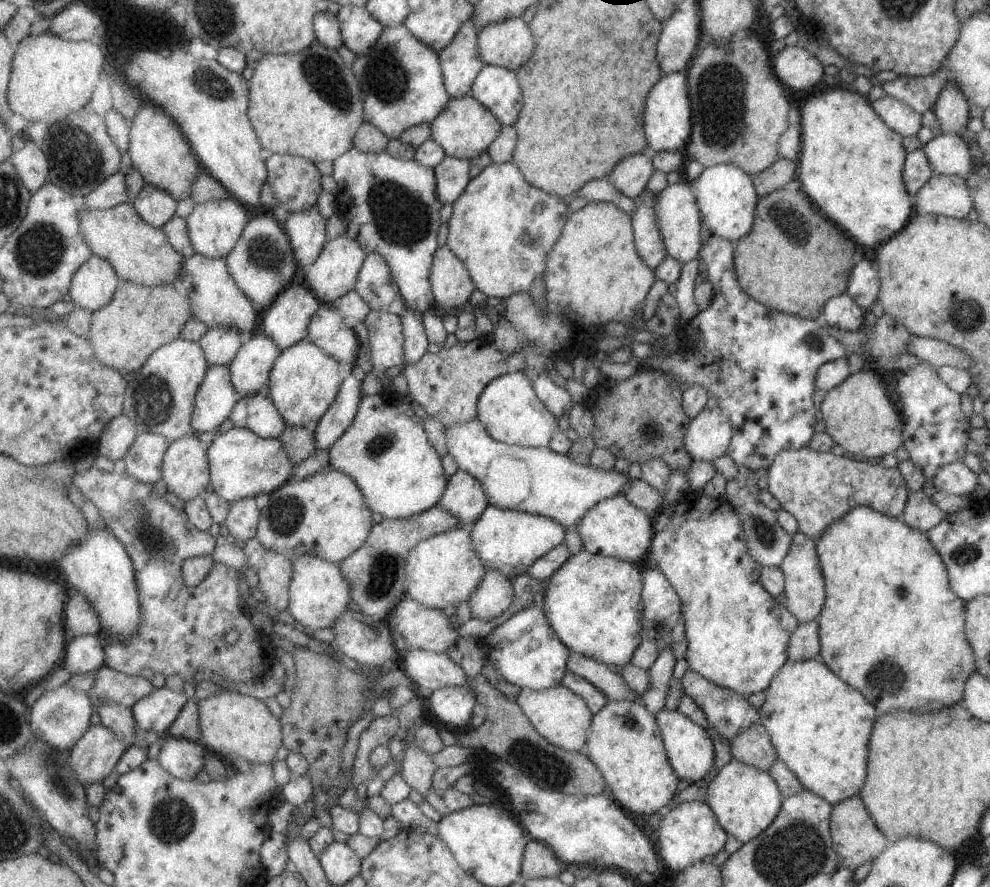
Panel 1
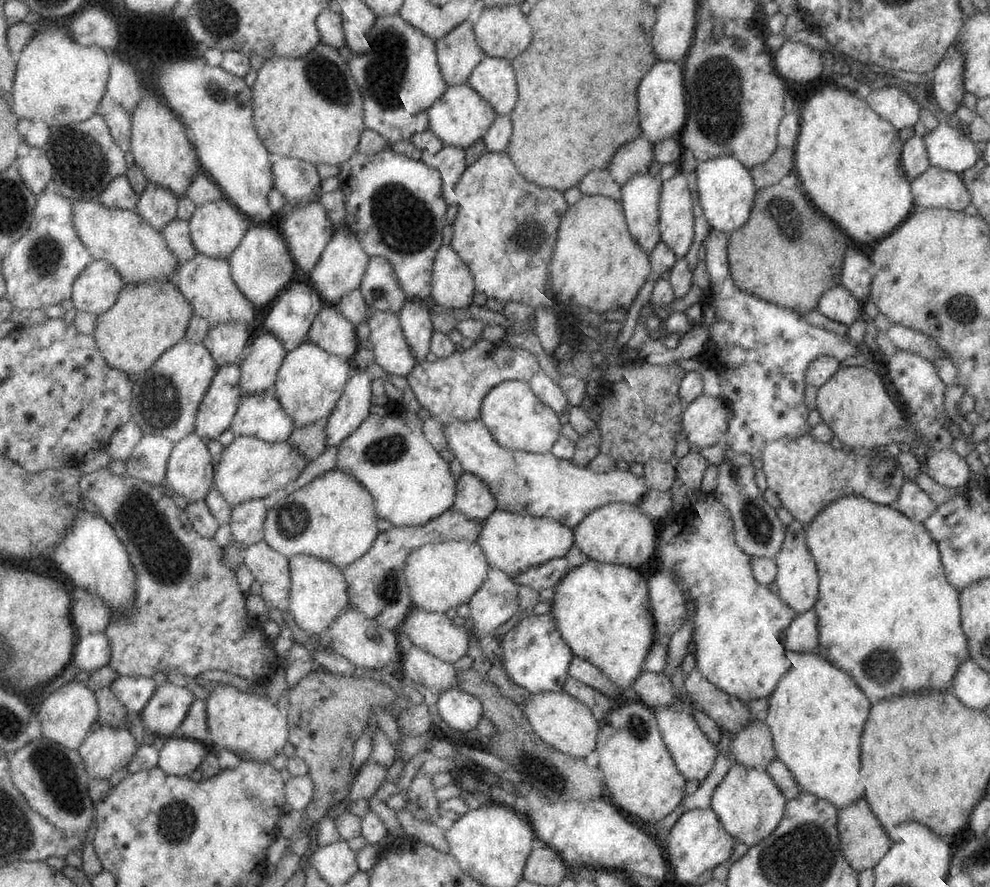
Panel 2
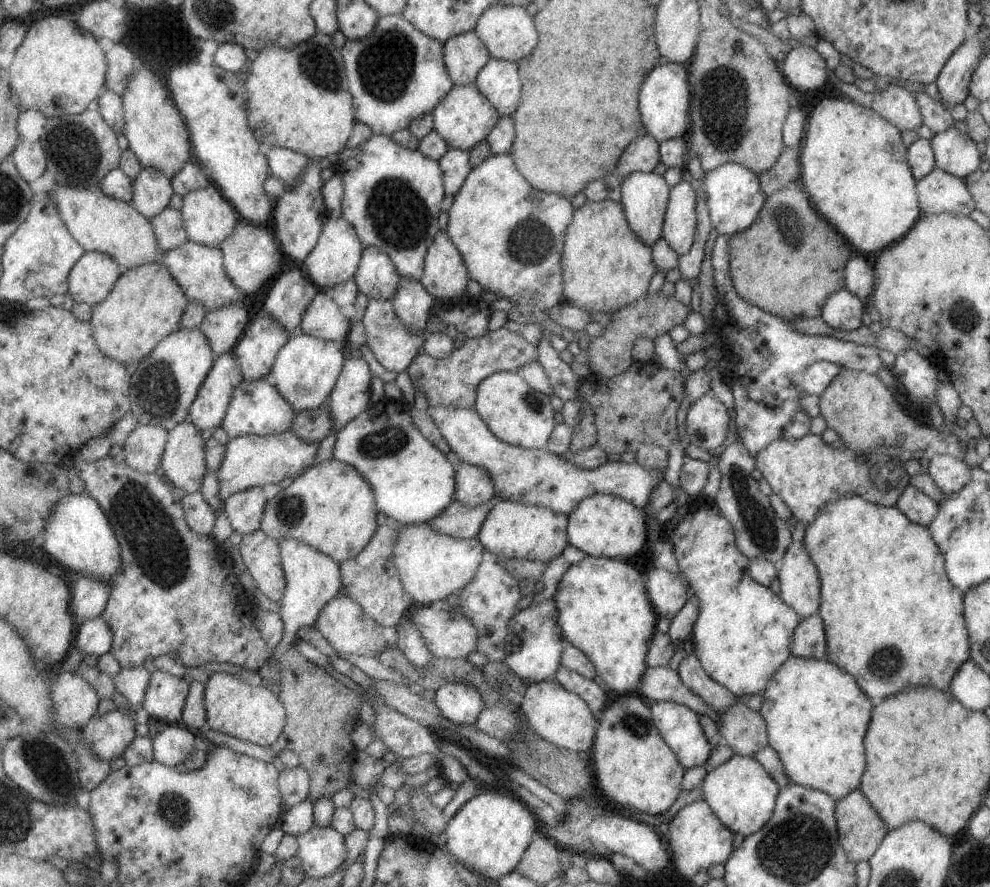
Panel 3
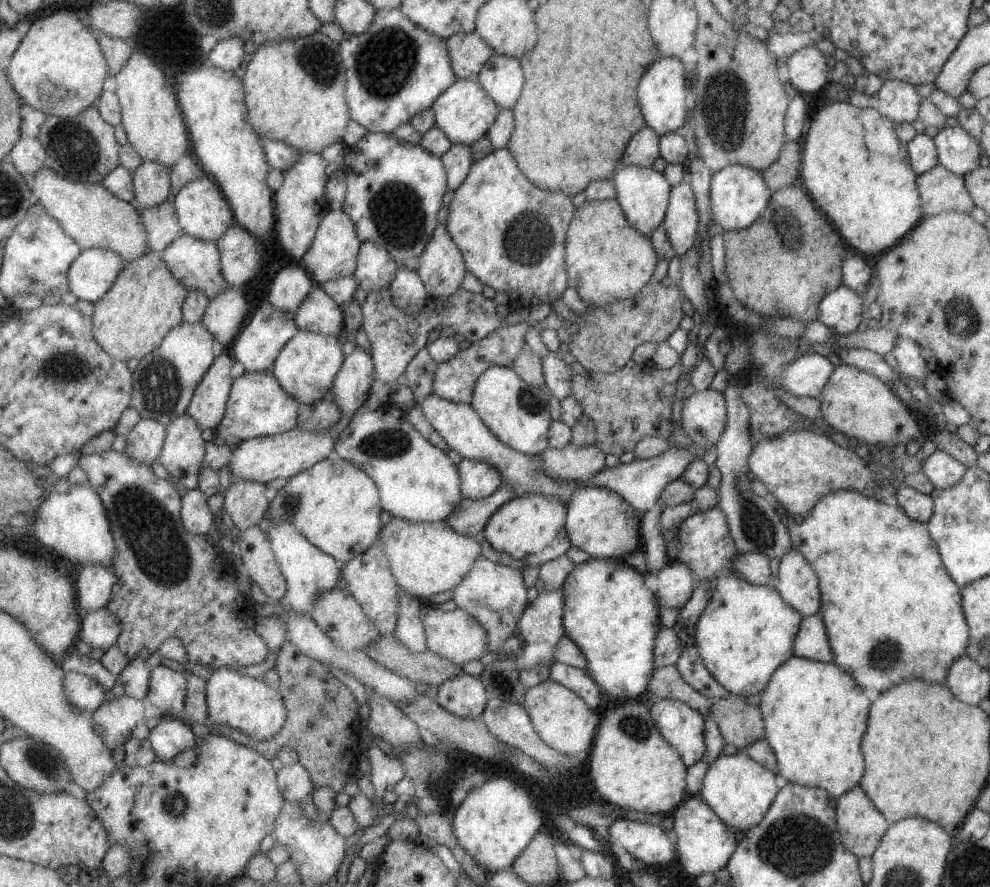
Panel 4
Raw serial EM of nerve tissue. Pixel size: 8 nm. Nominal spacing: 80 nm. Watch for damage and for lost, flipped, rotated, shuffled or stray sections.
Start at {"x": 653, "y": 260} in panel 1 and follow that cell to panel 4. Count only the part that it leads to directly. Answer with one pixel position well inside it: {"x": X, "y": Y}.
{"x": 642, "y": 194}

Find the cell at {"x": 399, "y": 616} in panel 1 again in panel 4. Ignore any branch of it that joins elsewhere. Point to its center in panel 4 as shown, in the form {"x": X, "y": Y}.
{"x": 455, "y": 636}

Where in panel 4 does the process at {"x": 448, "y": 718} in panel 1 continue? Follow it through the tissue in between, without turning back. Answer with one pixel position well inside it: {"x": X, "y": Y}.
{"x": 464, "y": 696}

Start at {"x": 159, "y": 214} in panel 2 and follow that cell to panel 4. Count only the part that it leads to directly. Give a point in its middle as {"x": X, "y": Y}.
{"x": 153, "y": 183}

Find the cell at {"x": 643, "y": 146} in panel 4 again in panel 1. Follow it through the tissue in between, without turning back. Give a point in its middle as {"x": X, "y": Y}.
{"x": 629, "y": 176}

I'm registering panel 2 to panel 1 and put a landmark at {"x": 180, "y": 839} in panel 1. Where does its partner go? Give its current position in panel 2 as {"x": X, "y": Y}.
{"x": 184, "y": 845}

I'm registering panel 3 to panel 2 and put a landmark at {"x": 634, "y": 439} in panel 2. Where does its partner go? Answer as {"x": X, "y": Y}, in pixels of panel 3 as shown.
{"x": 630, "y": 433}

